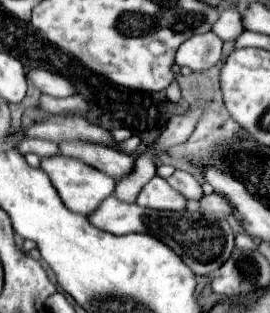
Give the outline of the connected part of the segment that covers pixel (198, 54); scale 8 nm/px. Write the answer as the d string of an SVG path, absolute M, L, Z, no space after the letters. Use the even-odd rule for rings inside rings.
M214 32L188 38L176 52L176 64L188 66L194 72L214 66L222 56L222 40Z

